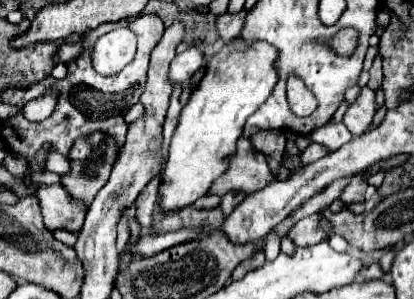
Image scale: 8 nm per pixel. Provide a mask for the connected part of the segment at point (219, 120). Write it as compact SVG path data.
M242 36L226 42L224 48L210 58L208 72L182 108L180 122L172 136L170 158L160 186L160 206L164 210L190 206L204 196L210 184L226 170L224 158L234 154L246 118L268 100L278 82L276 58L278 52L272 44L260 40L248 42Z

